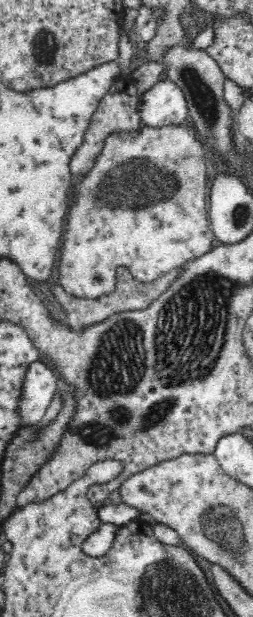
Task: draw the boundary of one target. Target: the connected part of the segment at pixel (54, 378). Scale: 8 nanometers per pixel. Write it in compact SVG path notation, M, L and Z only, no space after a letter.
M37 361L31 364L26 376L22 396L22 416L25 426L42 420L59 388L59 374L54 361Z

